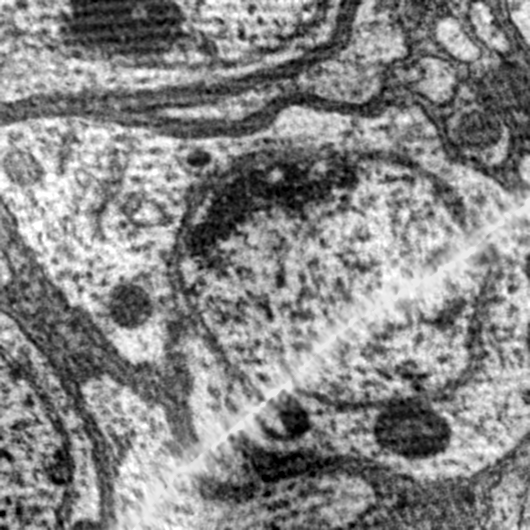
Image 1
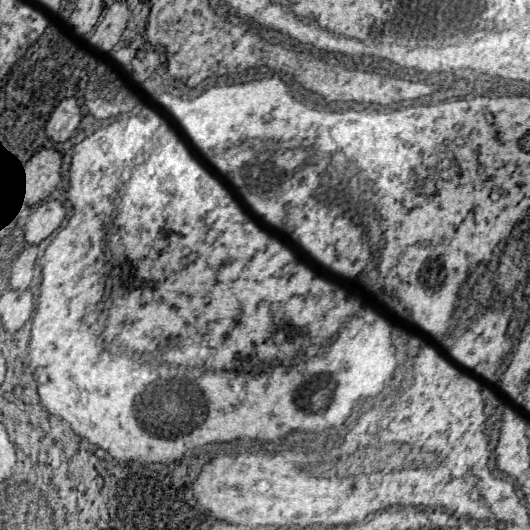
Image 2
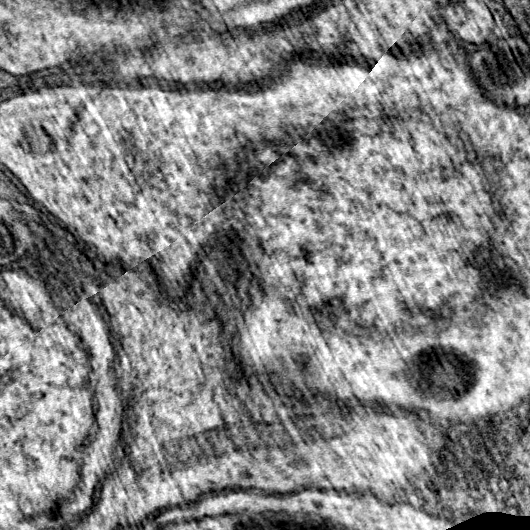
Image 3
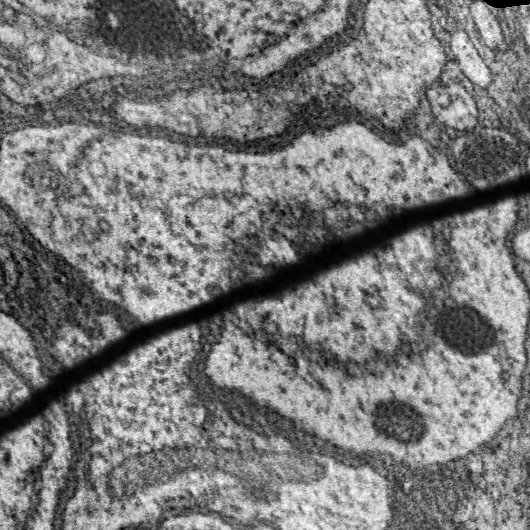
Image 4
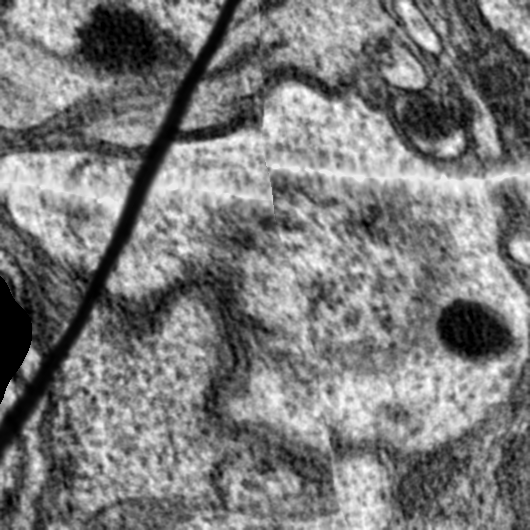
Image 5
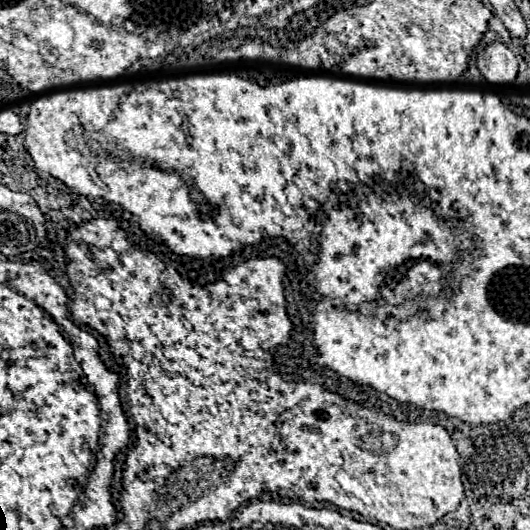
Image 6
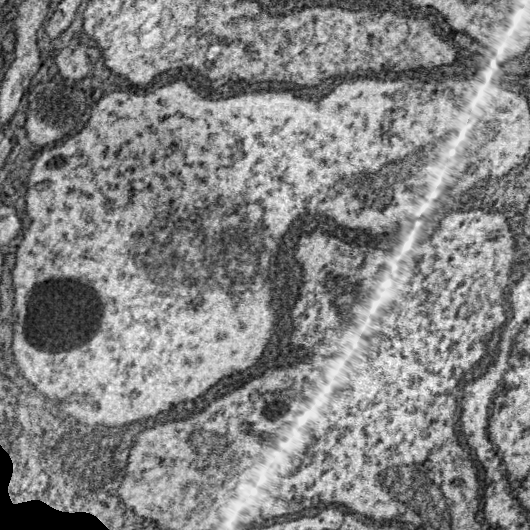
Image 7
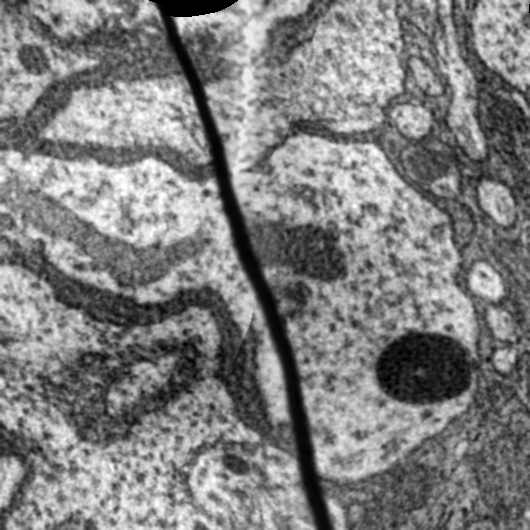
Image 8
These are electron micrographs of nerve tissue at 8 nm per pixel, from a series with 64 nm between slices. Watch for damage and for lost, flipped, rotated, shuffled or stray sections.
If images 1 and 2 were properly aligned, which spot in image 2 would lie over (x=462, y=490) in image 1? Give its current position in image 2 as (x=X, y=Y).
(x=129, y=479)

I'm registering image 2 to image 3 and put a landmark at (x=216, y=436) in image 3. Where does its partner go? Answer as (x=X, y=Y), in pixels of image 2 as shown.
(x=401, y=450)

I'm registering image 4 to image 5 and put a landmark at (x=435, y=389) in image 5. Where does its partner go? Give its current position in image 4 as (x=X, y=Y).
(x=435, y=393)

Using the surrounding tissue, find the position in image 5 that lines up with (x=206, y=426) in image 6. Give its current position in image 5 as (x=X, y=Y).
(x=133, y=471)

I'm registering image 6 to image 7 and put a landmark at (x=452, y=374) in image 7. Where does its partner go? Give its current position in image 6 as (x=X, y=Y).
(x=131, y=374)

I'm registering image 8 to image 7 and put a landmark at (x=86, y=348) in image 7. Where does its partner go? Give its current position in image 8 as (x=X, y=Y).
(x=394, y=402)

